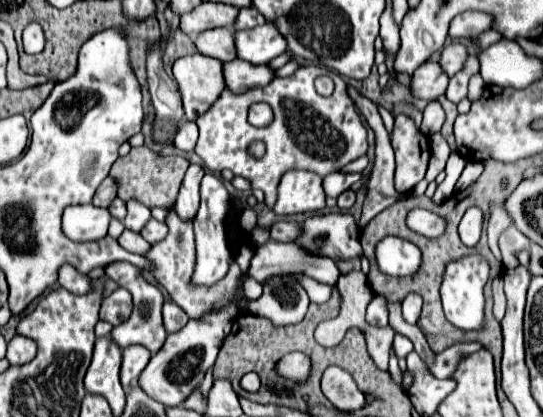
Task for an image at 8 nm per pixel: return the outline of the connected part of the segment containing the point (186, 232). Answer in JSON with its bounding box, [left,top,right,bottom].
[147,209,241,317]

